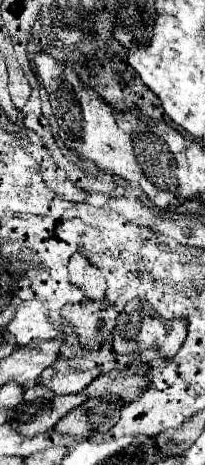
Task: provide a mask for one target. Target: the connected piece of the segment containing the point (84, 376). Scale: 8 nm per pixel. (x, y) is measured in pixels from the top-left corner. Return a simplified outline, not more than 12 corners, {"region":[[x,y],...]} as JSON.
{"region":[[59,359],[41,373],[39,385],[55,395],[83,391],[99,371],[75,371]]}

